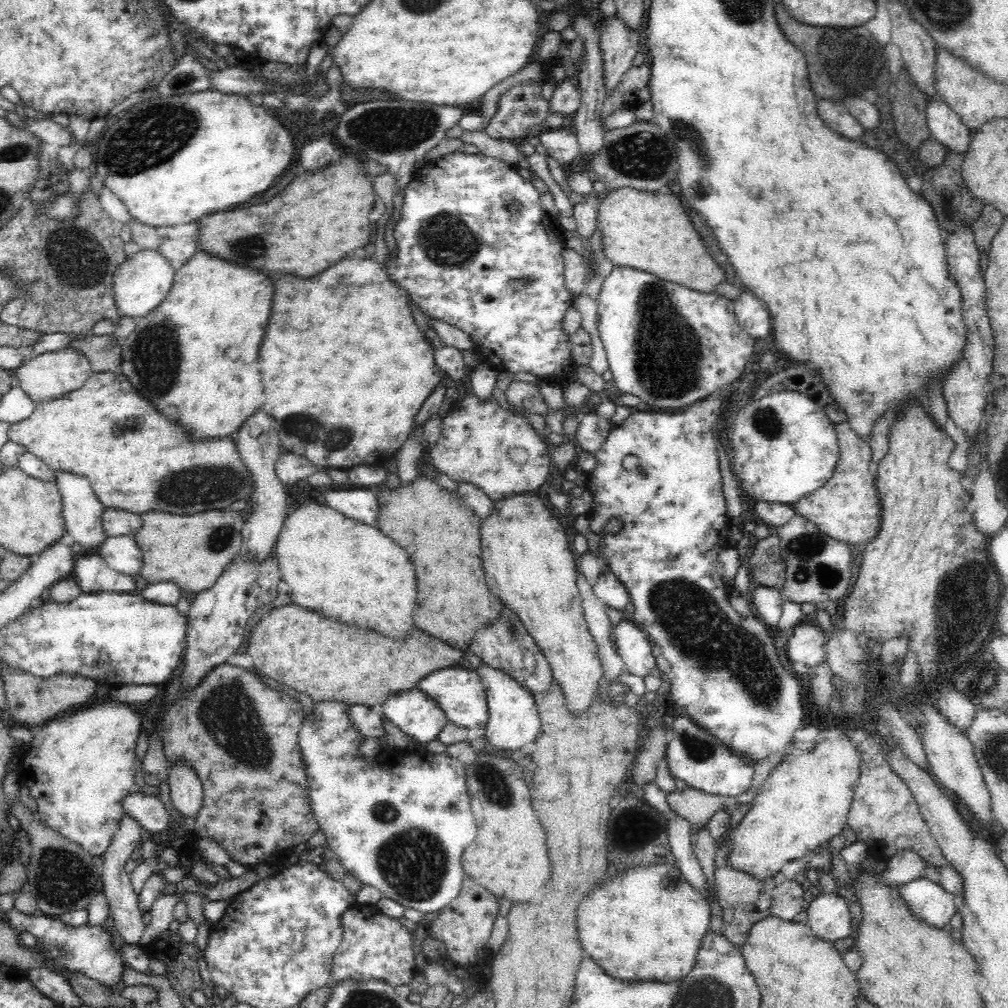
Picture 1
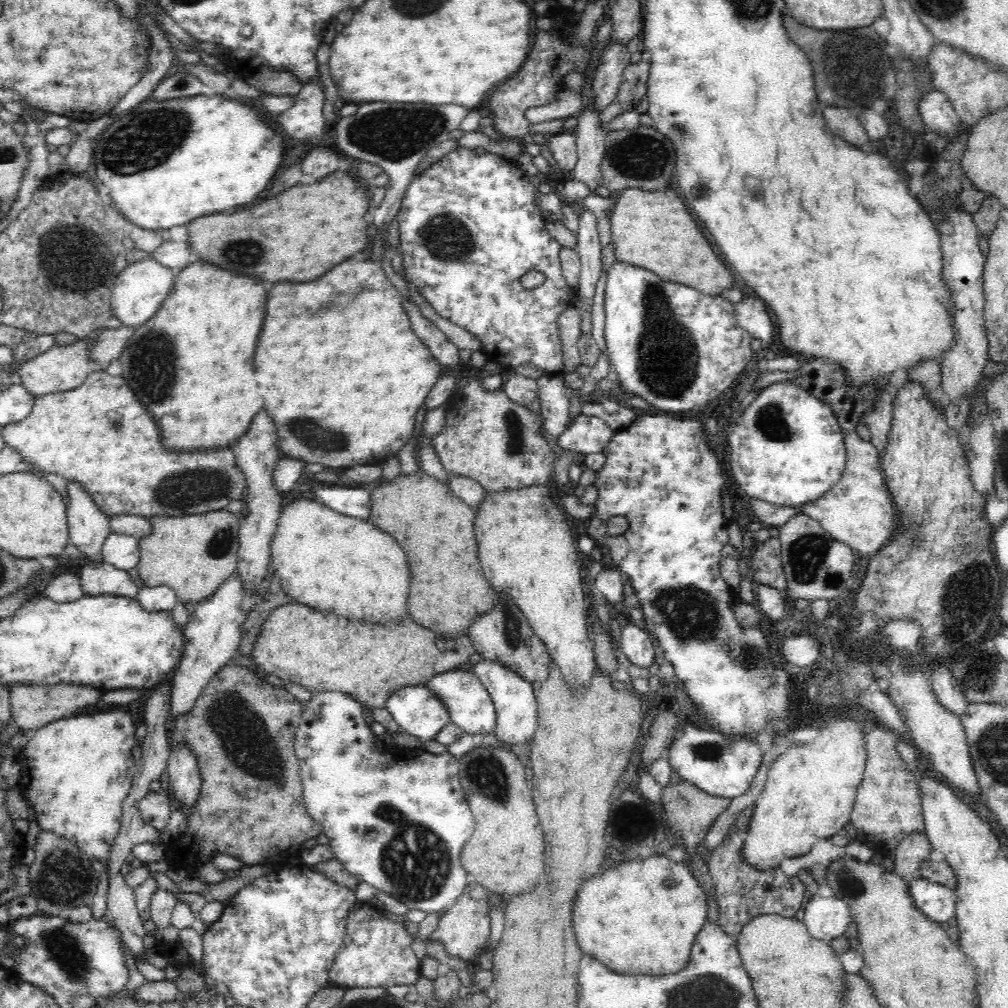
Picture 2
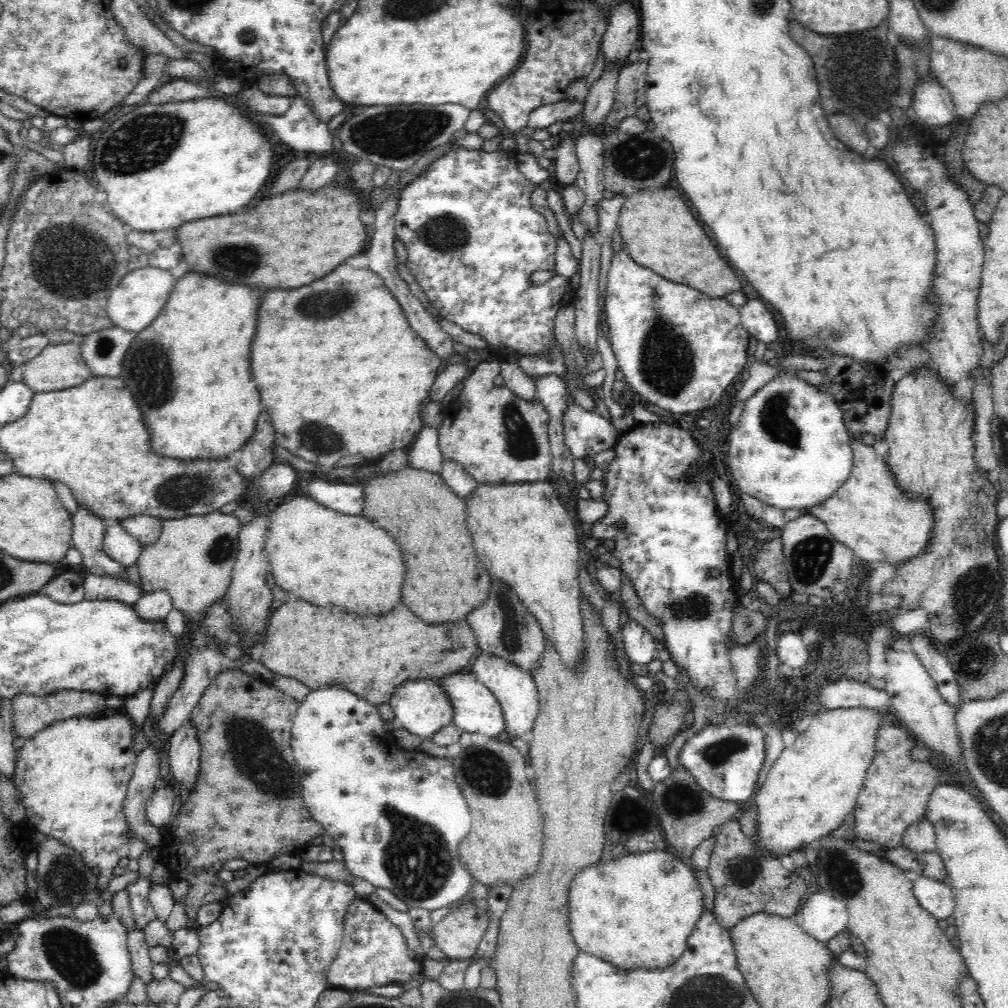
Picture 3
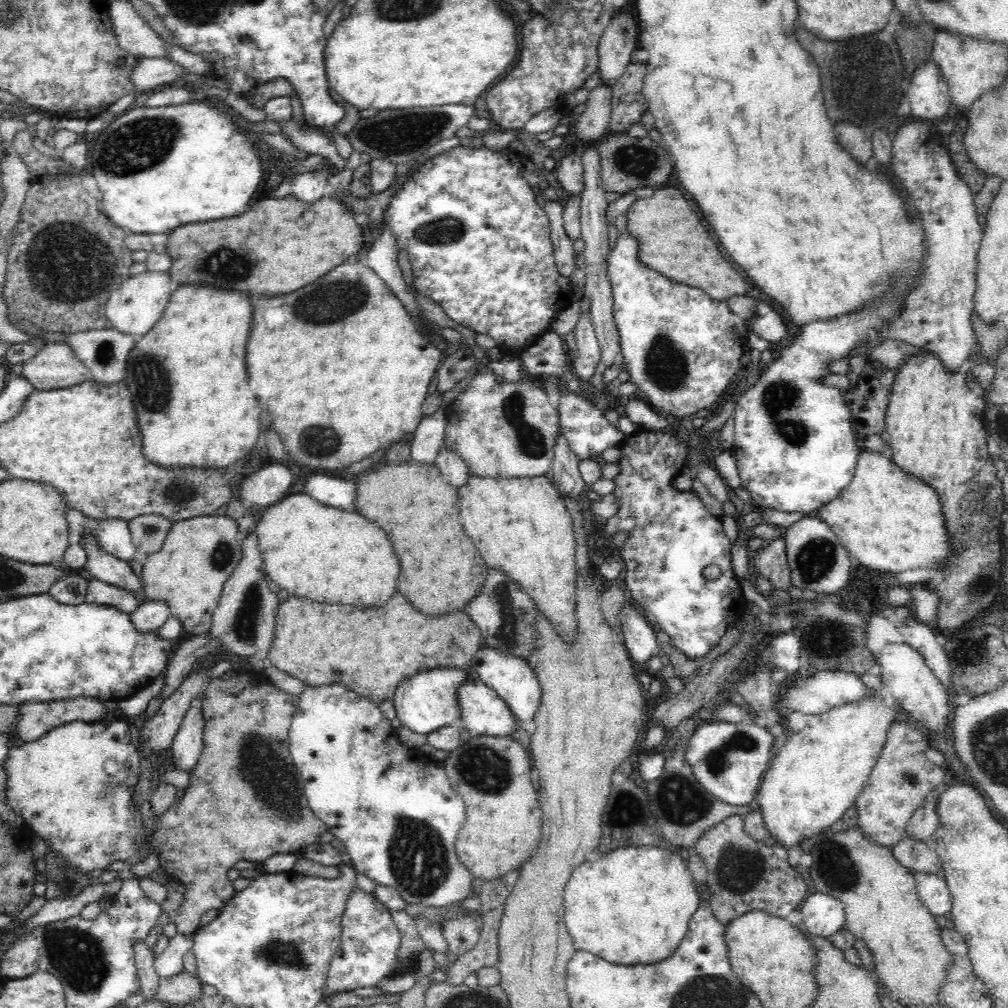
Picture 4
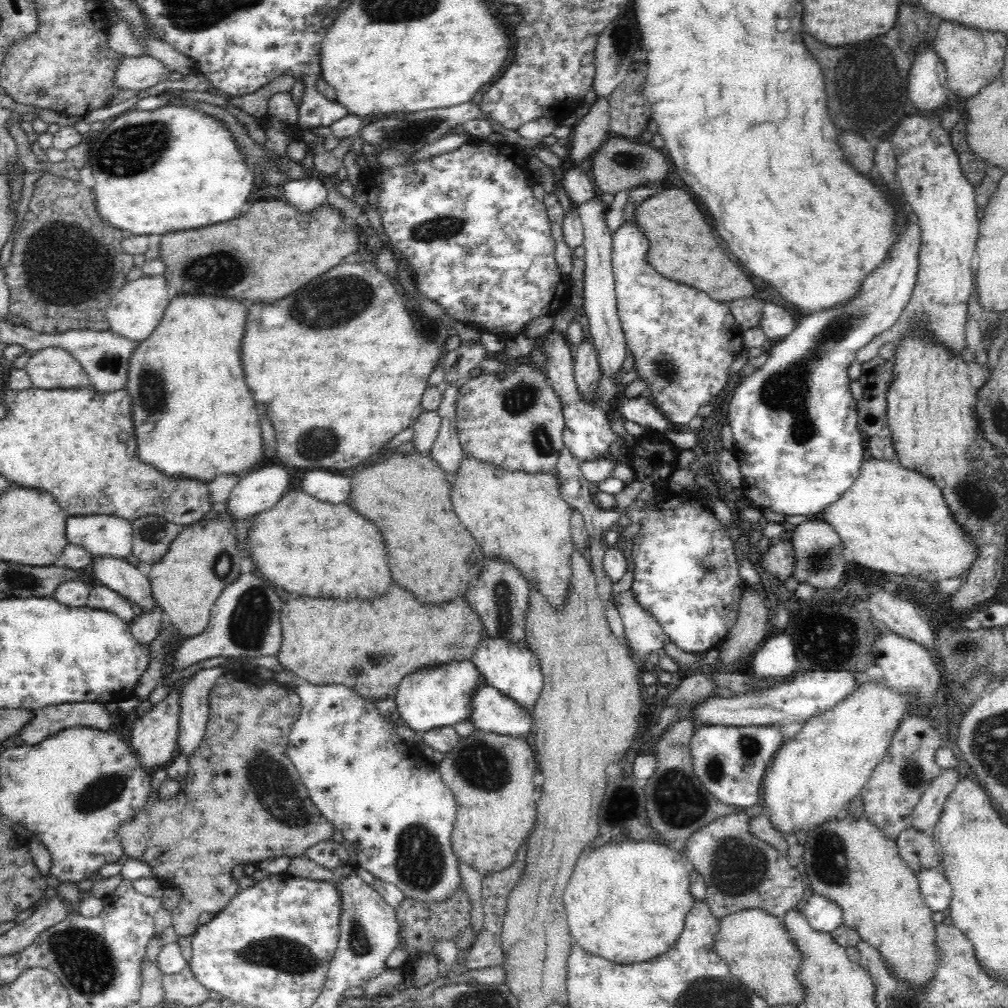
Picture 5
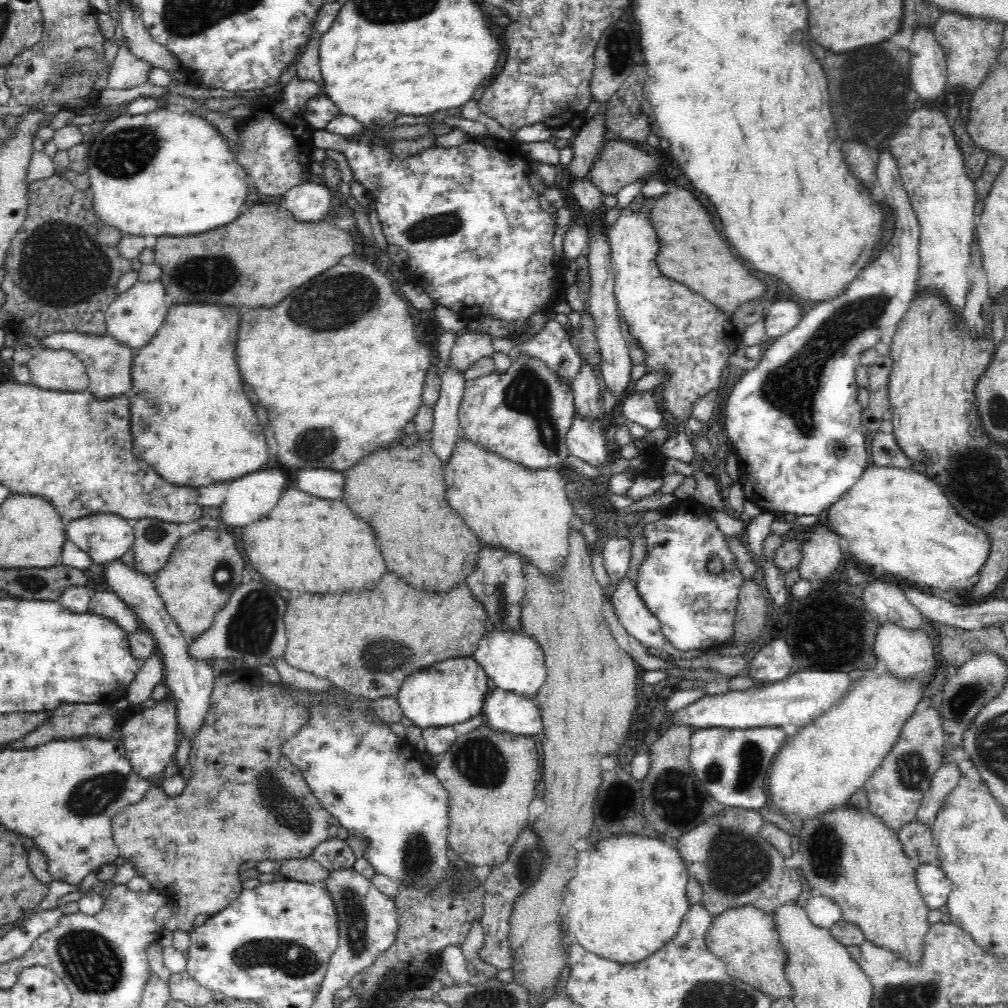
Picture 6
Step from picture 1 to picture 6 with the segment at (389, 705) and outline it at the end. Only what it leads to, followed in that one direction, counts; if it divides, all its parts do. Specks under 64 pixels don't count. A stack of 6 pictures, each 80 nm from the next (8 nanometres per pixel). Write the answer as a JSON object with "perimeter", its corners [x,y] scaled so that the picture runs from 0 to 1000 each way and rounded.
{"perimeter":[[[462,650],[432,657],[403,671],[393,688],[393,694],[400,710],[420,724],[427,721],[450,720],[474,710],[478,706],[478,698],[486,683],[487,678],[480,664],[470,653]]]}

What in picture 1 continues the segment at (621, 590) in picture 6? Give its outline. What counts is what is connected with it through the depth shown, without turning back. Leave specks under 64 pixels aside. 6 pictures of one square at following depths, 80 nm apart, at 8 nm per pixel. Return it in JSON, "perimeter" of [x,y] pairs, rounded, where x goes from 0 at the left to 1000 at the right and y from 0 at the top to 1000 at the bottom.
{"perimeter":[[[619,614],[608,621],[609,639],[612,648],[617,652],[621,663],[625,669],[635,671],[638,674],[644,671],[648,666],[651,666],[651,652],[647,650],[644,631],[632,621],[626,614]]]}

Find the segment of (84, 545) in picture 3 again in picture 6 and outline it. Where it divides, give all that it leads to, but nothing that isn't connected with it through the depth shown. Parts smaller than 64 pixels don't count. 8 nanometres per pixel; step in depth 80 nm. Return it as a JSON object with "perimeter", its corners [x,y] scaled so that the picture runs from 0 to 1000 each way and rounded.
{"perimeter":[[[118,555],[109,556],[102,561],[101,573],[125,600],[135,608],[140,621],[144,621],[153,632],[155,646],[160,649],[164,672],[162,678],[168,684],[168,691],[176,701],[178,730],[189,736],[196,730],[198,721],[207,705],[209,687],[214,671],[205,656],[194,655],[187,650],[187,638],[179,628],[173,614],[167,610],[163,597],[159,594],[153,576]]]}

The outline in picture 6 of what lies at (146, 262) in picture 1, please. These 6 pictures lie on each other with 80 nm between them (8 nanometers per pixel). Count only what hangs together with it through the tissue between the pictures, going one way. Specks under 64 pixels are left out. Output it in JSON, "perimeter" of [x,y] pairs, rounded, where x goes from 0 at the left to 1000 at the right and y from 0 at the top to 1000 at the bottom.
{"perimeter":[[[159,277],[151,278],[151,280],[138,278],[125,289],[117,292],[113,300],[105,308],[105,331],[109,332],[109,335],[117,340],[129,343],[129,346],[141,346],[161,324],[167,306],[165,289]]]}

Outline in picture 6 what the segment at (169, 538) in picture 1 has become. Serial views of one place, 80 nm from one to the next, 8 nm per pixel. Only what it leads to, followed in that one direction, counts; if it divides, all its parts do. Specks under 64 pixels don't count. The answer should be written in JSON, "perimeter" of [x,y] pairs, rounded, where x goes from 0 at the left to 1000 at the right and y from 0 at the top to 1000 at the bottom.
{"perimeter":[[[200,522],[194,528],[179,534],[171,550],[157,567],[153,567],[153,583],[163,597],[167,610],[177,620],[183,636],[188,638],[208,624],[212,609],[226,595],[240,575],[242,554],[234,545],[232,533],[224,522],[209,525]]]}

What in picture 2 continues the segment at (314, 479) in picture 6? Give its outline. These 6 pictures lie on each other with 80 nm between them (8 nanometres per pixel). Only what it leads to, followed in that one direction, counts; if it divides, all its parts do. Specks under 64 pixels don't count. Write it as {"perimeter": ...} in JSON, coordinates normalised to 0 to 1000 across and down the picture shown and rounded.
{"perimeter":[[[323,480],[312,484],[314,496],[323,500],[329,506],[342,510],[347,514],[363,514],[367,512],[367,488],[356,483],[347,483],[340,480]]]}

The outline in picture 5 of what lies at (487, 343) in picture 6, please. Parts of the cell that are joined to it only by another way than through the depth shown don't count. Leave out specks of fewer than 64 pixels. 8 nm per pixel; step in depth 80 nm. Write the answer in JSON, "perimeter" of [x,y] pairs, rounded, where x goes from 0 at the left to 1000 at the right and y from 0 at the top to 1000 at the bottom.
{"perimeter":[[[476,338],[472,341],[457,342],[453,347],[444,349],[436,361],[440,368],[440,379],[438,384],[442,381],[460,382],[465,376],[466,368],[475,364],[481,356],[482,349]]]}

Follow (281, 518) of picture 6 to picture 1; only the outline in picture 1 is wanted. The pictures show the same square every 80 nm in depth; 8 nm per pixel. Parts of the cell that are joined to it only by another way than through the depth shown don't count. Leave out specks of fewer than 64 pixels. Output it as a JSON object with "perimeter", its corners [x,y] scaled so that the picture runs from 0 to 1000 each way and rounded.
{"perimeter":[[[302,500],[290,510],[285,510],[282,524],[278,527],[274,539],[277,567],[280,575],[288,581],[287,590],[292,600],[301,601],[323,613],[335,613],[345,617],[345,621],[359,621],[375,625],[375,629],[387,633],[403,633],[411,625],[411,593],[413,589],[413,569],[405,550],[383,534],[373,523],[343,514],[333,505]]]}

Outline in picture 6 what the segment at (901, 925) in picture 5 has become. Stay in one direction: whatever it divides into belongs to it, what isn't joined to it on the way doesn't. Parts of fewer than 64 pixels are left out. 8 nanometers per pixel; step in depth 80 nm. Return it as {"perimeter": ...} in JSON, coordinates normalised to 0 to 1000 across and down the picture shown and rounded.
{"perimeter":[[[831,800],[831,804],[816,808],[813,812],[802,813],[796,819],[794,844],[796,847],[796,867],[802,872],[805,887],[824,891],[834,903],[834,911],[851,919],[858,933],[872,940],[883,942],[893,953],[914,955],[917,945],[917,931],[920,931],[922,919],[921,898],[916,894],[910,880],[909,865],[903,859],[890,827],[880,821],[860,803],[853,805],[840,800]]]}

